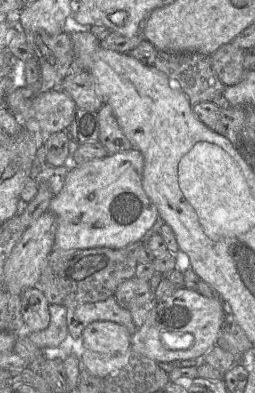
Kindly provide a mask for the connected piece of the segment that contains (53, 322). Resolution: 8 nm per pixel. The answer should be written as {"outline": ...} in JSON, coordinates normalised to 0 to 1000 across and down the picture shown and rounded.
{"outline":[[[192,774],[196,819],[180,837],[118,842],[106,858],[157,888],[227,883],[267,855],[263,781]]]}

